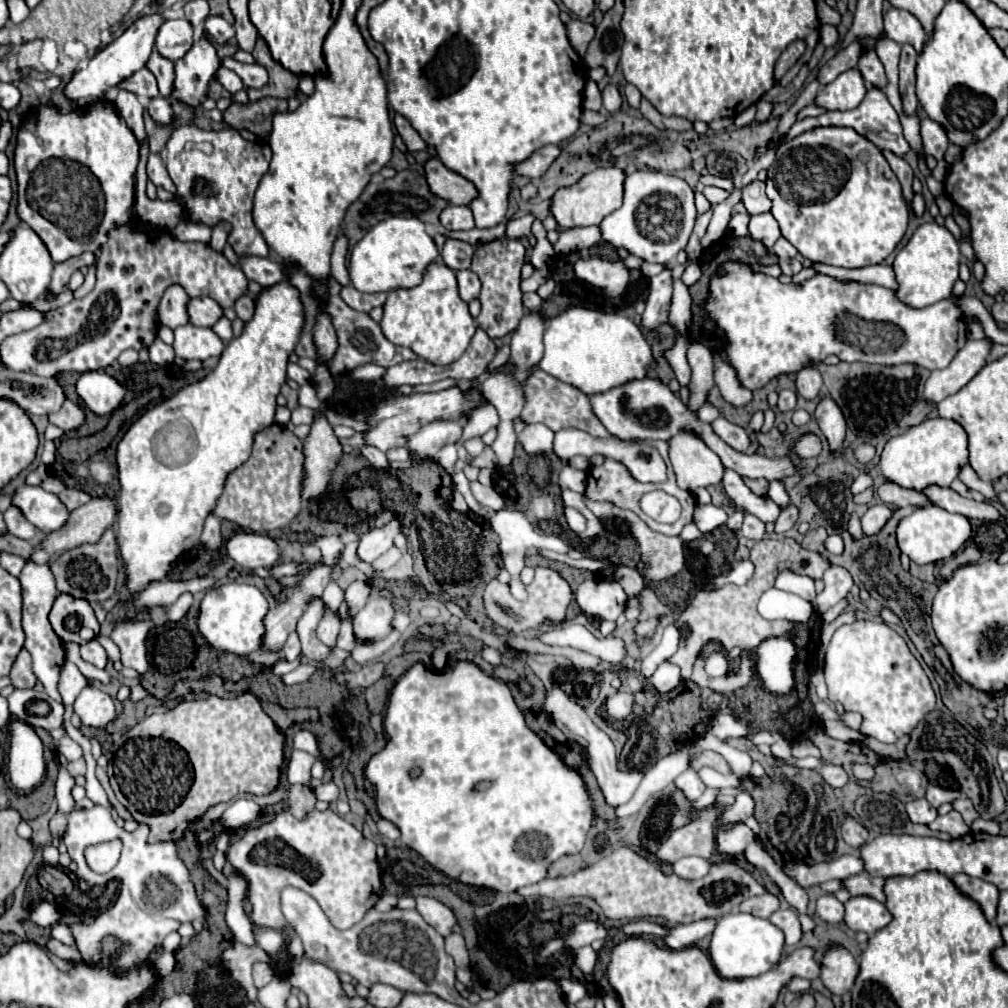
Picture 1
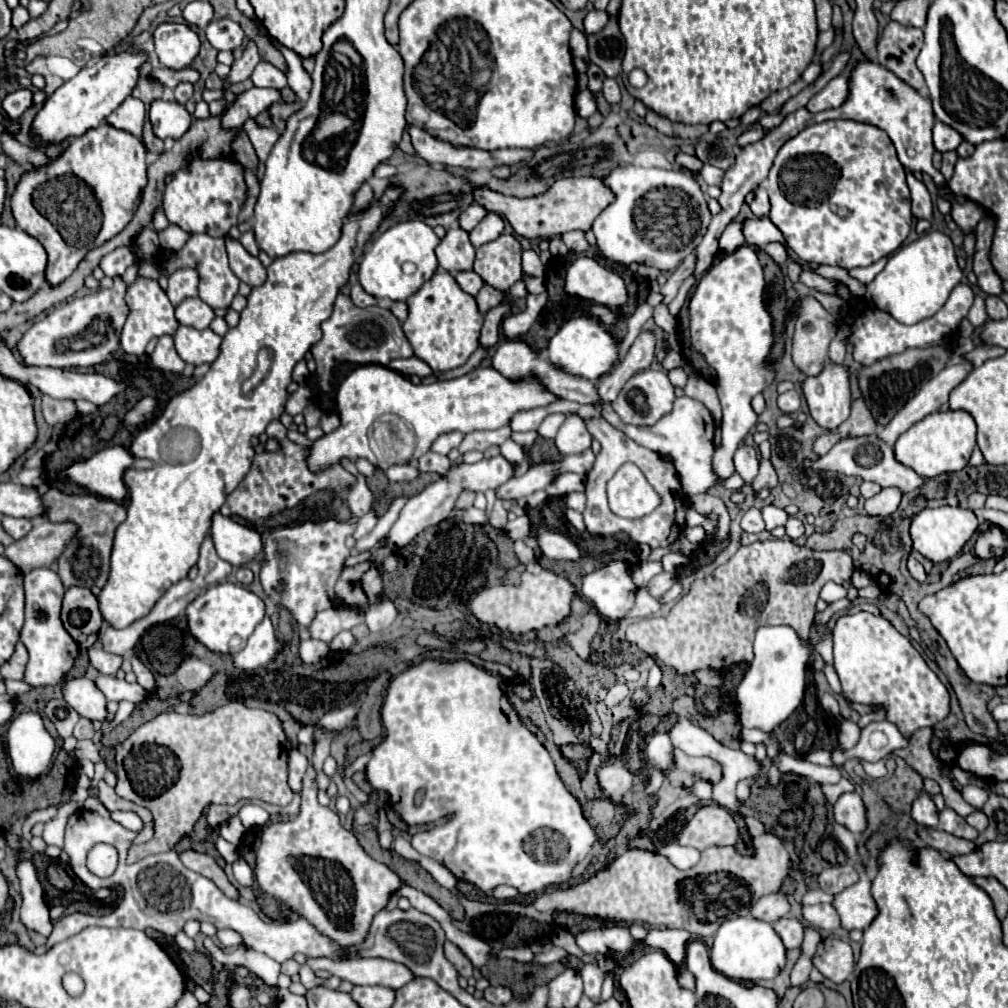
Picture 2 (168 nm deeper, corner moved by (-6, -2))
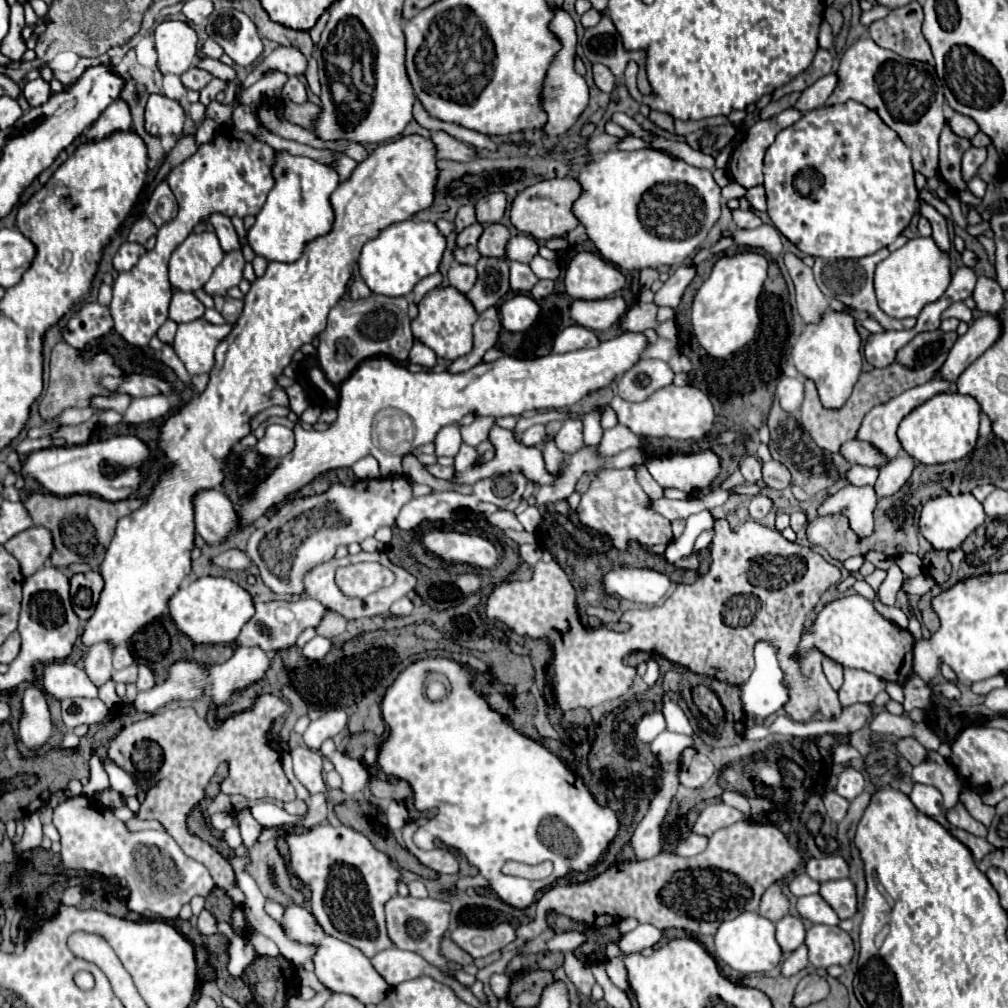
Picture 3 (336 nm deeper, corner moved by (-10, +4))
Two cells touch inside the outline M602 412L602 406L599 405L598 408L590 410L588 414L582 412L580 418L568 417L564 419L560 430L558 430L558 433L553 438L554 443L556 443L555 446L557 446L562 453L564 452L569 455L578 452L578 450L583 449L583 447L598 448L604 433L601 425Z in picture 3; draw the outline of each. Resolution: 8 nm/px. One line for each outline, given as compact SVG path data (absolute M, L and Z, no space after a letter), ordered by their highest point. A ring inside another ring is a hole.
M602 406L590 410L588 414L582 412L583 419L583 447L598 448L604 430L601 425Z
M568 417L562 421L562 426L553 438L555 446L566 454L574 454L583 449L583 419Z

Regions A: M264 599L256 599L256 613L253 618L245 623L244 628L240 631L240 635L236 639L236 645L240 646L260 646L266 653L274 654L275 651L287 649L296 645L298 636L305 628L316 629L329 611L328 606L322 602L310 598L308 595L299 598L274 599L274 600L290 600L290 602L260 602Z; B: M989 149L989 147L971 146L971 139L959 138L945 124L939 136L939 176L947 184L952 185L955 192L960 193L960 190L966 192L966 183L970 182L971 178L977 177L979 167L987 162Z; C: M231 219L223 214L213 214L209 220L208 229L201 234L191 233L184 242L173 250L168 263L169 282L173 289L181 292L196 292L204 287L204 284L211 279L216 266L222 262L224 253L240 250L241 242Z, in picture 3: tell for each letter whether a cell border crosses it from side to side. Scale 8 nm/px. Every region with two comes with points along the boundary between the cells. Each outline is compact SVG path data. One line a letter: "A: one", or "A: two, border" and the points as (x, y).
A: one
B: two, border (971, 147), (962, 155), (960, 161), (960, 175), (965, 183)
C: two, border (210, 229), (217, 236), (219, 245), (225, 252)

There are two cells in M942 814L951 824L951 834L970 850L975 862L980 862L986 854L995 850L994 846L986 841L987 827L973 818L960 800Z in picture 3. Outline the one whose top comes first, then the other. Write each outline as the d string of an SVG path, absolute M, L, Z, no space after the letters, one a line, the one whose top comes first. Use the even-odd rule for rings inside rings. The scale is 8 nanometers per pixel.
M960 800L950 809L945 809L942 813L951 827L959 828L965 832L969 832L973 836L981 838L987 837L987 827L978 822Z
M951 827L950 831L957 840L962 842L962 844L970 850L975 862L980 862L986 854L995 850L994 846L986 841L986 837L981 838L973 836L972 834L969 834L969 832L965 832L964 830L955 827Z

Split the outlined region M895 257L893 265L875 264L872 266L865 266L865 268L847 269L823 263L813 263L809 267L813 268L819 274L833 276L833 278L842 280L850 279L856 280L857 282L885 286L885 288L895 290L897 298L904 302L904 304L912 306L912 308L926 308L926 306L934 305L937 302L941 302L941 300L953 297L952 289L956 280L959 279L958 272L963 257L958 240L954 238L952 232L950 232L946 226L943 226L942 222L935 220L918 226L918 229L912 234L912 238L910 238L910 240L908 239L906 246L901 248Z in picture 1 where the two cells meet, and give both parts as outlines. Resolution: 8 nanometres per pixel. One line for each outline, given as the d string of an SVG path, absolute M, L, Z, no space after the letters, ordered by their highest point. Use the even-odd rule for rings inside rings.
M935 220L918 226L912 238L908 239L906 246L895 257L893 268L899 284L899 290L895 293L904 304L912 308L926 308L953 297L952 289L959 279L963 257L958 240L942 222Z
M813 263L809 267L819 274L833 276L833 278L856 280L857 282L885 286L885 288L890 290L899 290L899 284L892 264L875 264L865 266L865 268L847 269L823 263Z

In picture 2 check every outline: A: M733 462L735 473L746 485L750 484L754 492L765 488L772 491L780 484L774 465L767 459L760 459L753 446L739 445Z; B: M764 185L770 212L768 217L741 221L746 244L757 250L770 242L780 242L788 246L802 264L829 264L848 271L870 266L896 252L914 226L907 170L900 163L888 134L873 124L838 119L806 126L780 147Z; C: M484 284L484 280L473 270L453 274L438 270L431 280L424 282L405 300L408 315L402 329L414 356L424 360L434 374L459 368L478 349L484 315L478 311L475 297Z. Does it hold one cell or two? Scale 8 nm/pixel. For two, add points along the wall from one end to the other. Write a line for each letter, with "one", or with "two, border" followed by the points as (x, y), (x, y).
A: two, border (759, 458), (757, 474), (751, 484)
B: two, border (766, 217), (779, 231), (785, 244)
C: two, border (452, 274), (455, 281), (468, 294), (474, 297)

